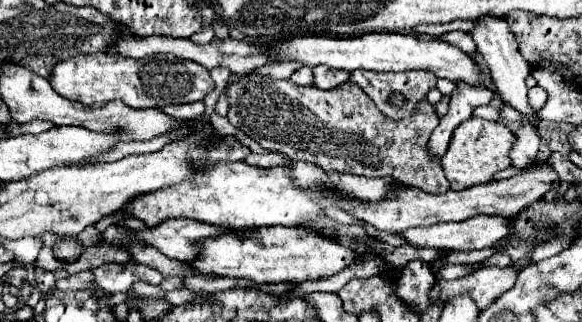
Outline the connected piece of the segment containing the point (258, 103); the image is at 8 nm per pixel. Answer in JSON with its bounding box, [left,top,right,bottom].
[226,74,450,192]

